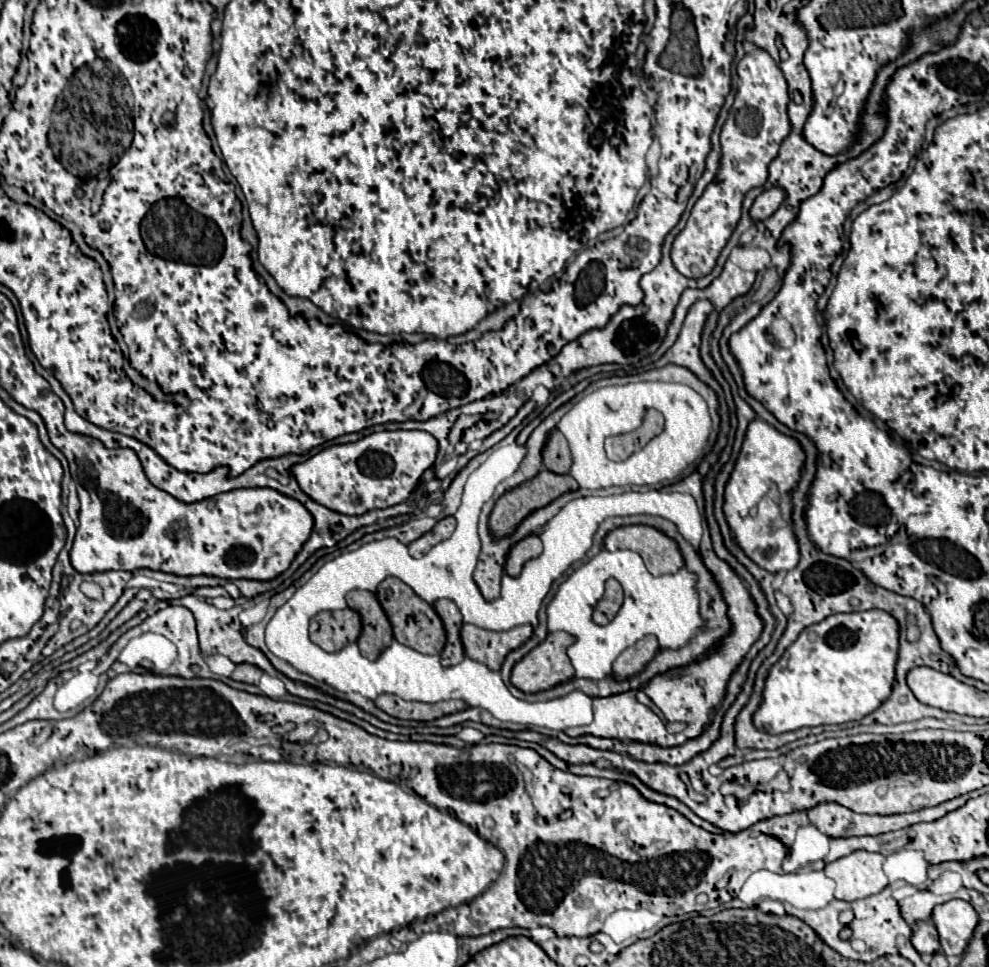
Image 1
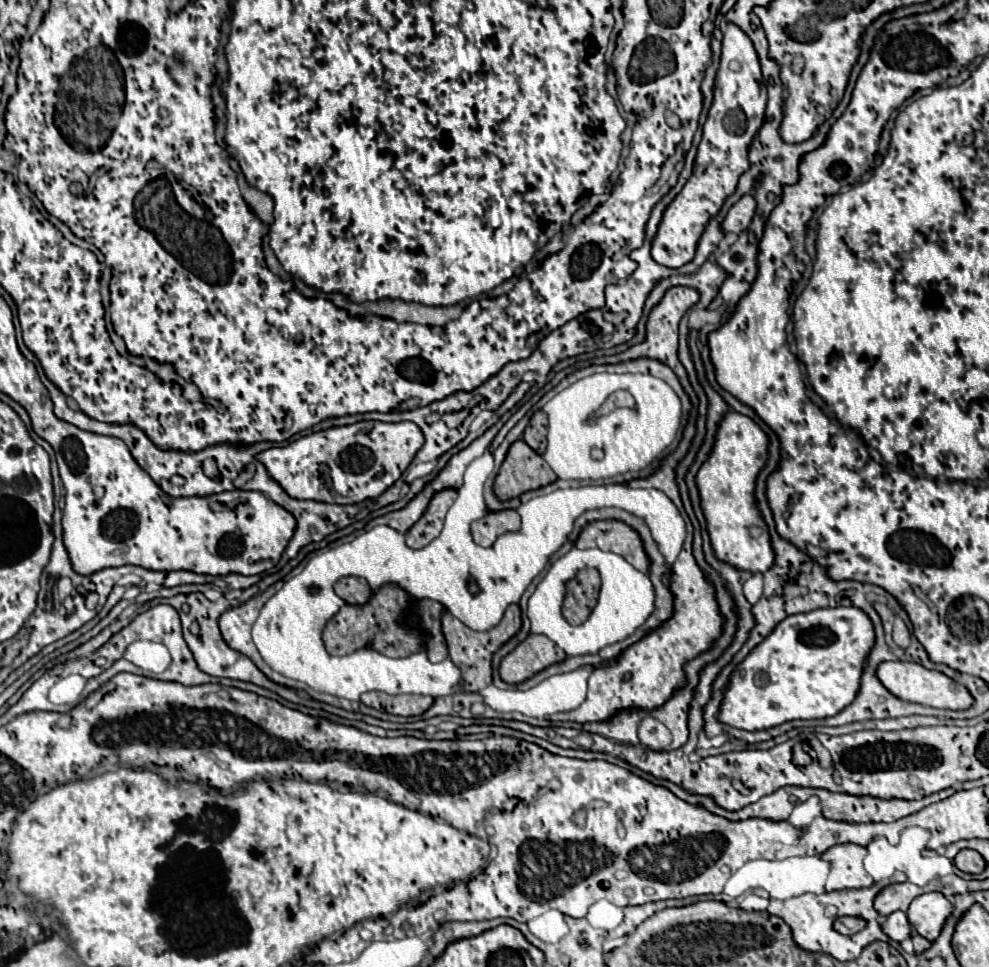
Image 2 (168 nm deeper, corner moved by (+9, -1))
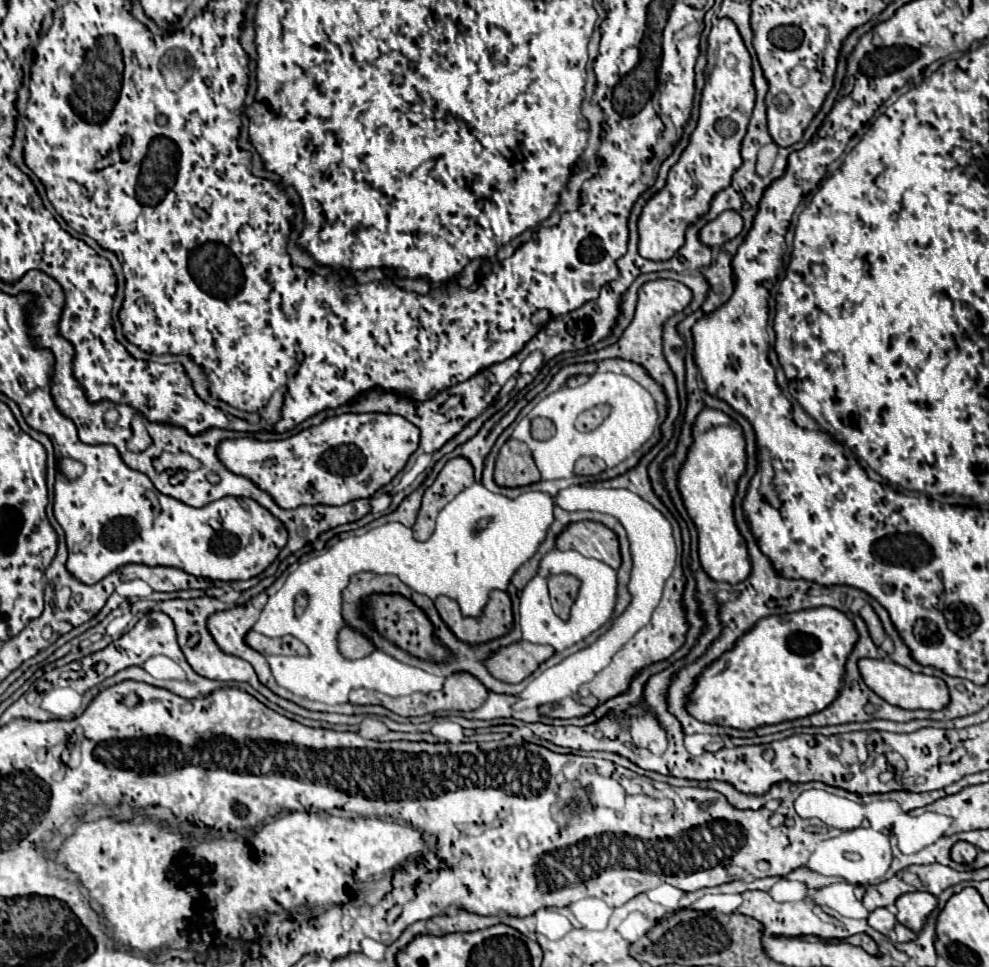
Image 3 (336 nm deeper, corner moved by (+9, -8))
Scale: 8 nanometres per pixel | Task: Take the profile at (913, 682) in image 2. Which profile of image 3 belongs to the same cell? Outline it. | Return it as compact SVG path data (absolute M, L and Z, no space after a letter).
M860 659L858 663L862 679L866 685L884 701L890 705L902 707L902 709L928 709L928 711L940 711L950 705L950 693L942 679L928 677L922 673L912 673L910 669L888 661L888 659Z

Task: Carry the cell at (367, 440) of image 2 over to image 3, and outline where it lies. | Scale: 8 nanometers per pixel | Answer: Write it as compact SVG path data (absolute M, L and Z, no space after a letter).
M344 413L322 421L318 427L300 431L284 441L262 443L256 439L222 441L218 447L218 459L236 475L244 475L264 489L282 509L294 509L300 505L346 505L356 499L370 499L380 487L388 485L408 463L408 457L418 449L420 431L410 421L398 415L354 415Z

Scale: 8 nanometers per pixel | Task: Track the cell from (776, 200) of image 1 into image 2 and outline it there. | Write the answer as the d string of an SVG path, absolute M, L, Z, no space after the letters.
M742 196L726 214L726 218L722 220L722 230L724 232L734 232L740 234L742 230L746 230L752 222L752 216L756 212L756 200L752 196Z

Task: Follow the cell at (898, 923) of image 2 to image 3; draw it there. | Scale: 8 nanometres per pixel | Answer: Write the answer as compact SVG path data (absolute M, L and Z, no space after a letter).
M876 909L870 913L868 917L868 925L876 931L880 931L882 935L892 935L894 927L896 927L896 915L892 909Z

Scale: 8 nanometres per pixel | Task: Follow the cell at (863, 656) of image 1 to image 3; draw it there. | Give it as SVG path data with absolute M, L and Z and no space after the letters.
M816 607L790 615L772 615L760 619L752 631L736 641L732 651L724 653L698 677L696 689L690 695L688 711L698 721L742 731L820 713L838 699L842 691L842 679L846 675L846 661L856 643L858 631L852 619L832 607Z

